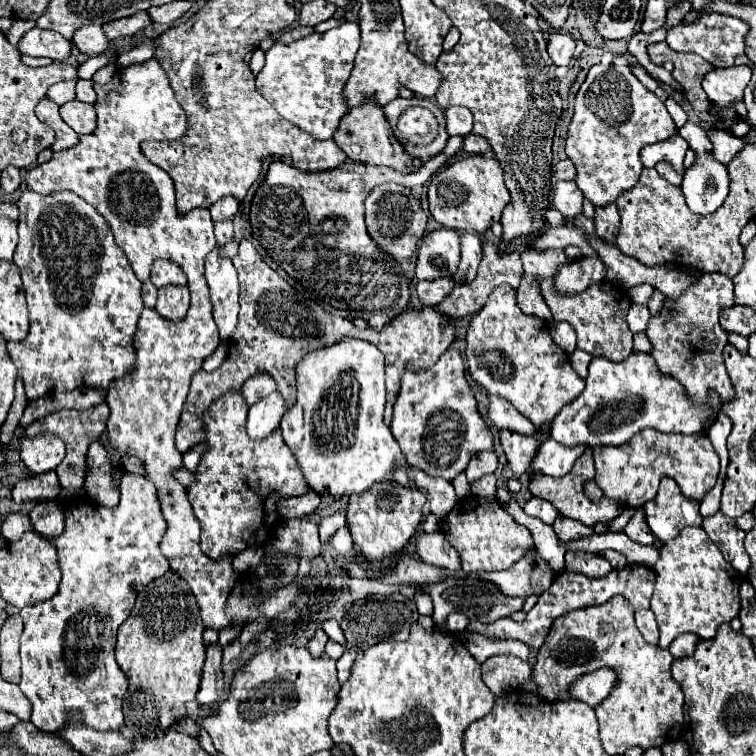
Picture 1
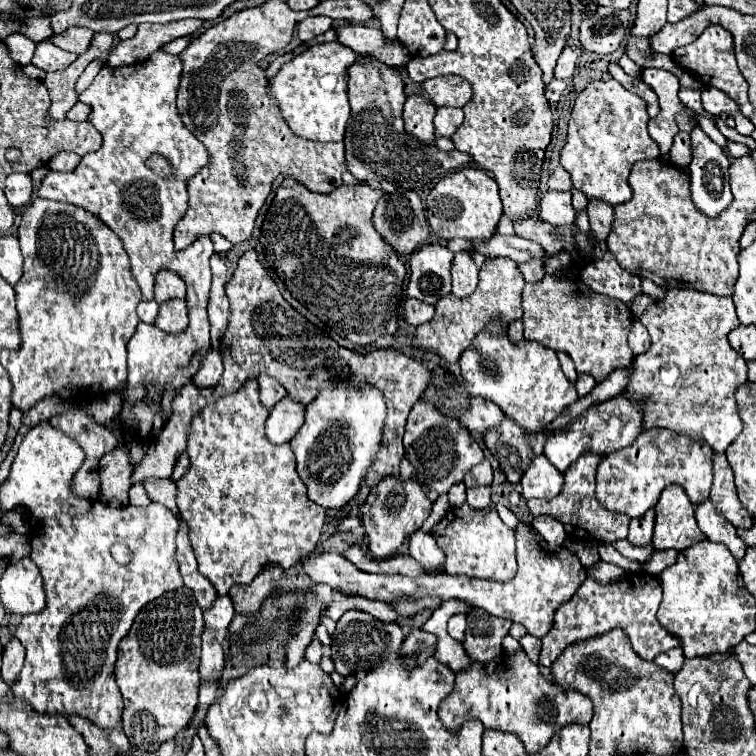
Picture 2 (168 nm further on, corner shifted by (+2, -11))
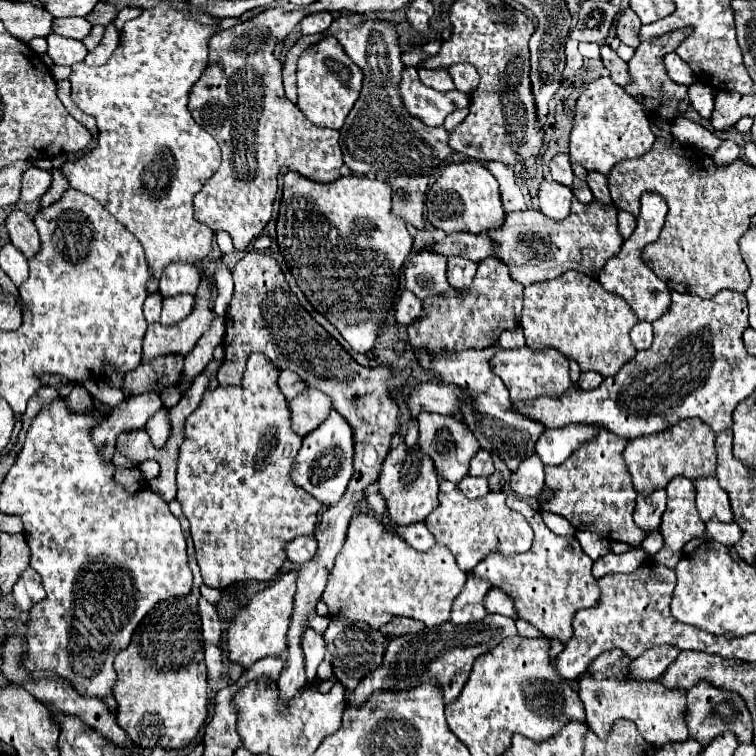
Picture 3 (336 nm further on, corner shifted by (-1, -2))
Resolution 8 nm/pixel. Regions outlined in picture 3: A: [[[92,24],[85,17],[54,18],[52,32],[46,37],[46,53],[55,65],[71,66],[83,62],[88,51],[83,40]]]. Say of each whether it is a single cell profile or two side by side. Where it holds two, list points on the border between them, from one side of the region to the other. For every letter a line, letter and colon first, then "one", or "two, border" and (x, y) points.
A: two, border (52, 32), (56, 32), (61, 36), (82, 40)

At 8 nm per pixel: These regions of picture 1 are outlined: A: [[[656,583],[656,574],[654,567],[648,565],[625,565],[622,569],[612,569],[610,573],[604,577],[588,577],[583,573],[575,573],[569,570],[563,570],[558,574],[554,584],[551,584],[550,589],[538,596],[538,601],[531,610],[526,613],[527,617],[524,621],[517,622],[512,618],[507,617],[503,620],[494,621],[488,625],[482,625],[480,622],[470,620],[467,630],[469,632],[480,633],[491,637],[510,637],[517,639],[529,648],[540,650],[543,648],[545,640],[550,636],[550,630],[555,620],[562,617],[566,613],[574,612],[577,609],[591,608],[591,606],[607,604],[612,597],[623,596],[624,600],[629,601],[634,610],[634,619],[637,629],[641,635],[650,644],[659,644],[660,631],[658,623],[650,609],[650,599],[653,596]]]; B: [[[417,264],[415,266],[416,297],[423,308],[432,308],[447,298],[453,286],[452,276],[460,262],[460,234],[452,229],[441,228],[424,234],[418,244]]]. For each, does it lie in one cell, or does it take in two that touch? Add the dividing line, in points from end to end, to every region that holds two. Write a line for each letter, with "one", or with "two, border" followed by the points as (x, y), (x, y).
A: one
B: two, border (451, 277), (442, 276), (435, 280), (418, 280)

